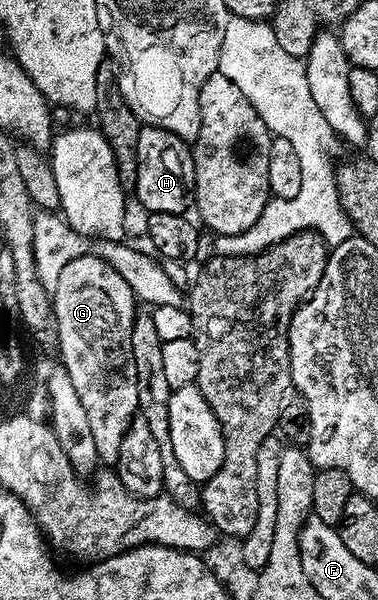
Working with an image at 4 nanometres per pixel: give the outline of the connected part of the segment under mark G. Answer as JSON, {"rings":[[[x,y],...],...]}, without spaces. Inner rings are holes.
{"rings":[[[84,256],[67,262],[51,295],[55,318],[58,320],[60,363],[71,378],[71,386],[75,386],[75,391],[79,394],[79,402],[83,402],[83,410],[87,410],[98,457],[104,463],[105,460],[109,463],[106,465],[116,465],[120,443],[128,432],[129,424],[139,412],[139,386],[135,378],[135,358],[131,356],[131,330],[139,311],[138,301],[120,273],[97,256]]]}

